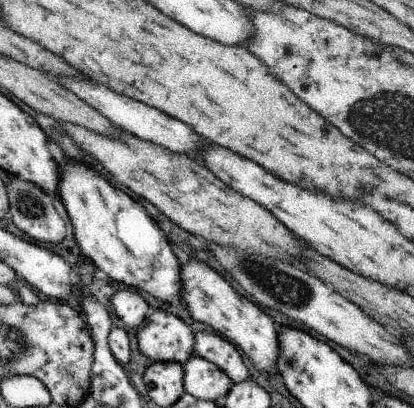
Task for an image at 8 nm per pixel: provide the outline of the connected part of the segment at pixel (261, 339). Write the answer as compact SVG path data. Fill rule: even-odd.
M189 258L186 263L181 263L179 278L181 278L180 298L182 299L180 306L183 306L185 312L191 312L193 320L198 320L203 322L203 324L207 324L207 326L211 326L219 336L223 336L223 338L237 346L257 368L260 366L261 370L265 370L269 374L276 373L279 377L278 370L276 369L276 364L279 360L278 326L269 315L263 313L261 307L239 294L231 283L225 280L213 268L203 264L203 262L197 262L193 258Z

